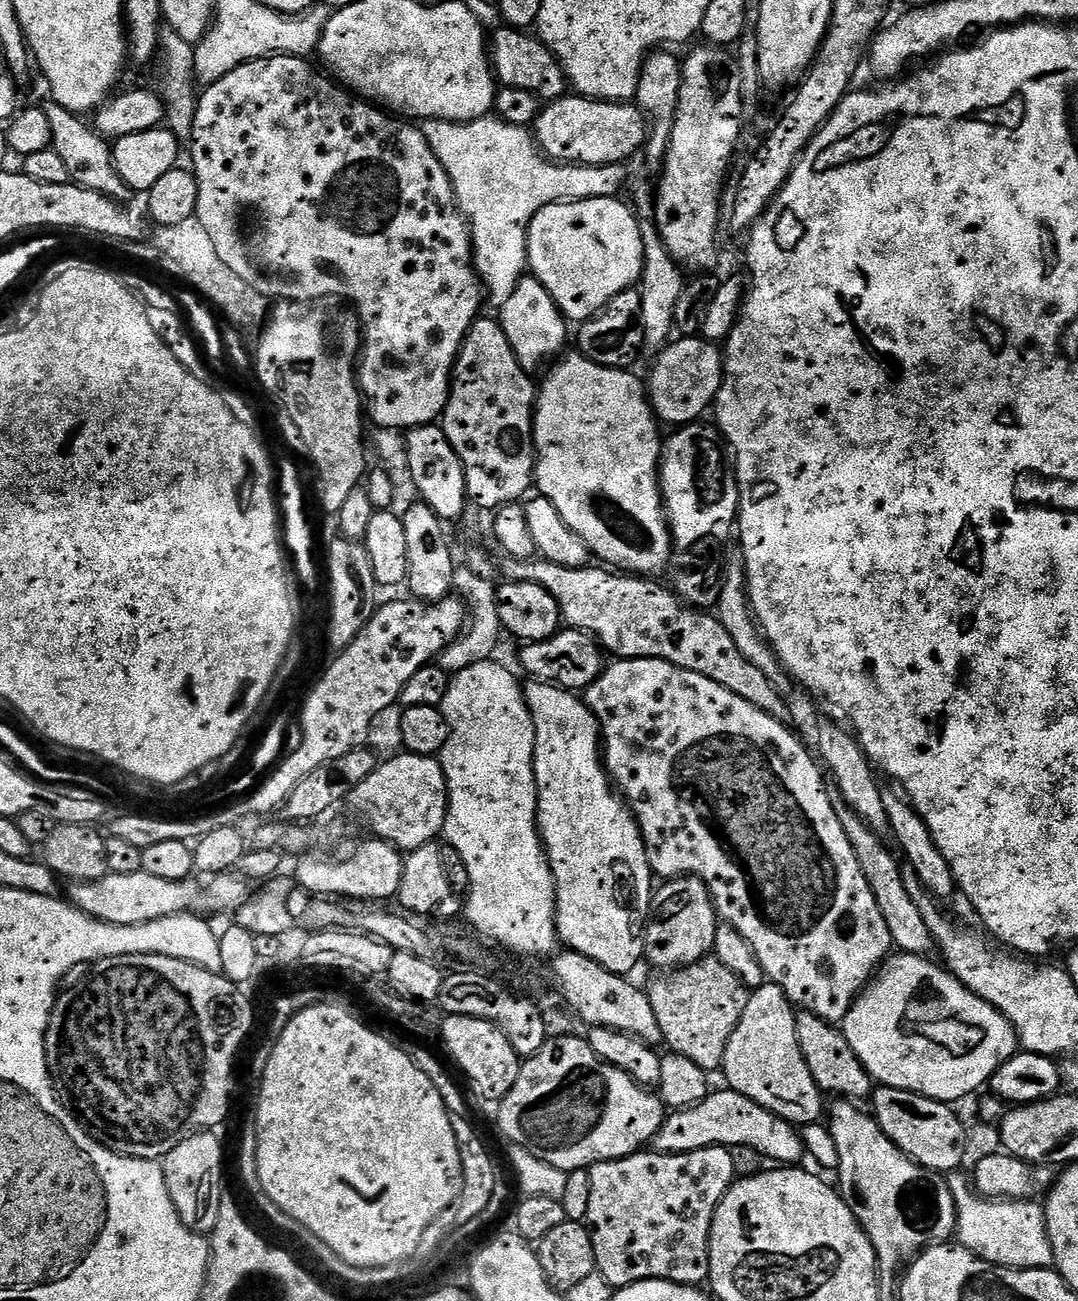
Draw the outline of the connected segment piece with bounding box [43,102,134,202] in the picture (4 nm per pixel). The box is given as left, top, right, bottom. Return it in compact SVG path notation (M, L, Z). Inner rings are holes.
M48 102L43 105L44 113L50 122L50 134L52 135L52 149L62 157L62 163L66 170L70 170L71 183L79 188L94 190L98 194L107 196L109 200L125 202L133 199L132 189L126 186L126 182L118 174L112 157L112 144L105 140L95 127L83 124L81 117L74 112L68 112L61 104Z

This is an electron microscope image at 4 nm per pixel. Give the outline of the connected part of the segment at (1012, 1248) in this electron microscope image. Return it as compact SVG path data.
M952 1174L947 1177L950 1190L956 1203L956 1236L961 1248L970 1250L978 1258L991 1264L1001 1264L1004 1268L1052 1268L1055 1265L1054 1250L1044 1221L1044 1210L1039 1203L1027 1200L990 1200L978 1198L978 1193L964 1174Z

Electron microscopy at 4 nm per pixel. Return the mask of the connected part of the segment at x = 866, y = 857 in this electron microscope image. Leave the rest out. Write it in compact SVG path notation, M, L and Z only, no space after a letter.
M833 799L834 814L838 814L838 822L842 822L842 830L846 830L846 838L850 838L850 846L854 850L854 858L858 858L858 866L862 866L862 874L866 874L866 882L874 894L874 902L878 902L878 910L882 910L882 918L886 918L886 930L890 930L893 945L901 953L910 956L928 956L933 951L934 943L929 927L922 918L921 911L914 906L909 891L902 880L901 861L892 857L892 852L883 844L881 837L873 832L846 802Z

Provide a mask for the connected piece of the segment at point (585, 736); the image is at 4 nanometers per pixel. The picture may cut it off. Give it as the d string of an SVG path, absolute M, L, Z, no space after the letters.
M528 682L523 685L524 700L528 704L530 714L534 718L536 741L534 742L534 778L536 779L536 827L540 830L540 841L544 844L544 852L548 855L548 864L552 867L554 882L556 883L556 931L560 939L571 951L582 954L594 962L598 962L606 970L616 972L620 976L628 976L639 966L644 955L644 929L648 926L648 914L652 910L654 895L654 873L644 839L640 833L640 823L632 814L631 808L618 795L613 783L608 779L608 769L604 766L602 755L602 737L600 723L596 715L588 709L588 705L577 693L568 691L567 688L557 688L554 684L543 682Z

